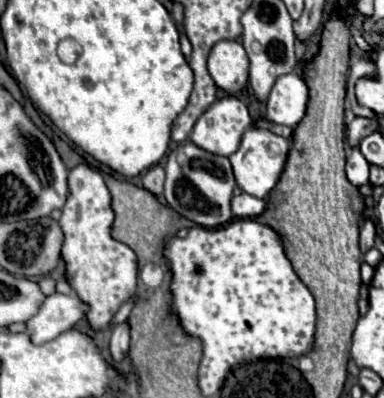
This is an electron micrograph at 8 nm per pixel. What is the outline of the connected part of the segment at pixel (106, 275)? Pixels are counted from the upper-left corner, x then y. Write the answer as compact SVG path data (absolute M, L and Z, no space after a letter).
M78 165L70 169L68 185L70 193L60 217L60 227L64 231L62 259L66 263L66 281L80 301L88 305L86 321L90 323L90 329L102 331L118 309L136 295L136 255L128 245L110 237L114 211L102 175L88 165Z

